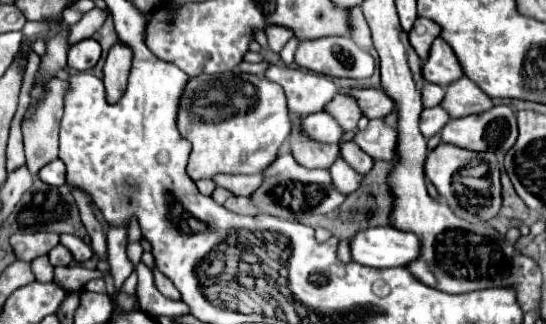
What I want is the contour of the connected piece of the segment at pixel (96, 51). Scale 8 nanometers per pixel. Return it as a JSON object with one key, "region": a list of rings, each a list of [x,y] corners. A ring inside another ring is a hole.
{"region":[[[86,39],[80,45],[76,43],[68,49],[68,67],[76,71],[88,71],[98,63],[100,55],[100,43],[96,39]]]}

